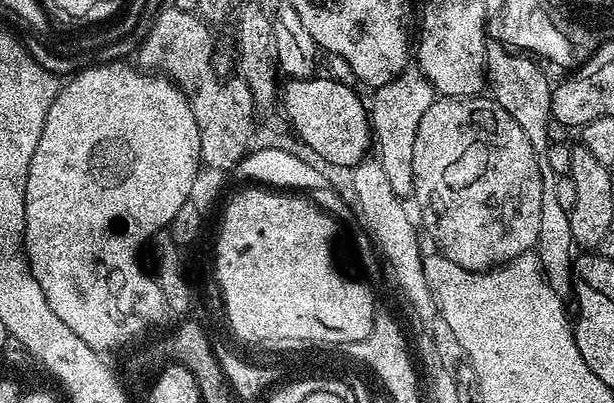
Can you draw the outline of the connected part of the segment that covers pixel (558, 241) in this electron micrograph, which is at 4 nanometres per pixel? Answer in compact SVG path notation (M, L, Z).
M488 41L485 45L486 79L493 100L508 112L516 123L527 134L532 150L539 162L540 178L543 180L542 211L539 218L539 236L536 238L534 251L544 270L545 279L551 284L557 295L567 298L572 295L573 264L575 247L571 236L571 224L568 211L560 207L556 198L558 176L553 172L551 165L546 162L547 152L551 143L549 126L552 119L552 81L549 82L546 74L533 62L528 55L515 52L507 54L508 49L500 42Z

